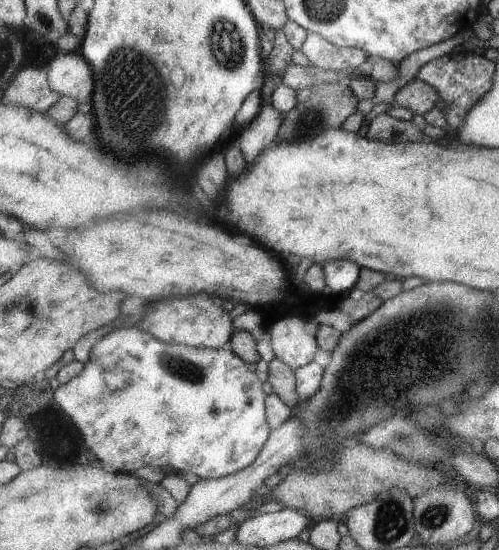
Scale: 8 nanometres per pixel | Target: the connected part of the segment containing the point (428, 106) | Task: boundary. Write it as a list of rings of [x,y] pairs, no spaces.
[[[416,77],[395,95],[395,101],[399,106],[412,109],[416,114],[421,115],[431,111],[441,99],[442,95],[436,87]]]

